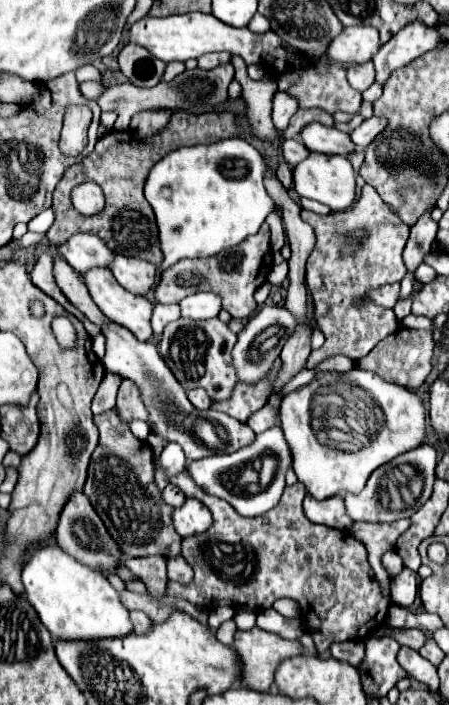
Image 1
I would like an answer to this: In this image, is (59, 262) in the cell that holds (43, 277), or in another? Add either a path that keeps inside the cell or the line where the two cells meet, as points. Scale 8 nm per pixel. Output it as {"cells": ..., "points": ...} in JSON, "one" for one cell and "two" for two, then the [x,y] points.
{"cells":"two","points":[[54,259],[53,276],[61,292],[79,312],[82,312],[91,322],[100,327]]}

